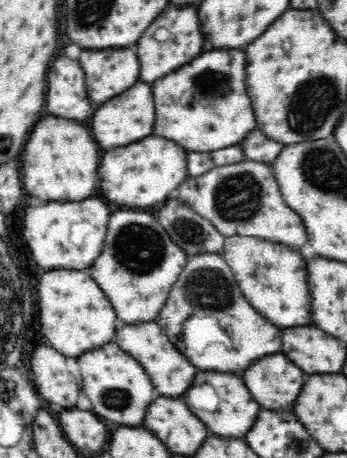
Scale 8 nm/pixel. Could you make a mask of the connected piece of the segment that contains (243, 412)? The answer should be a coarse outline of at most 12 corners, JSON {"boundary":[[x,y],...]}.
{"boundary":[[199,372],[193,386],[217,390],[215,412],[191,410],[211,432],[245,436],[261,406],[243,378]]}

